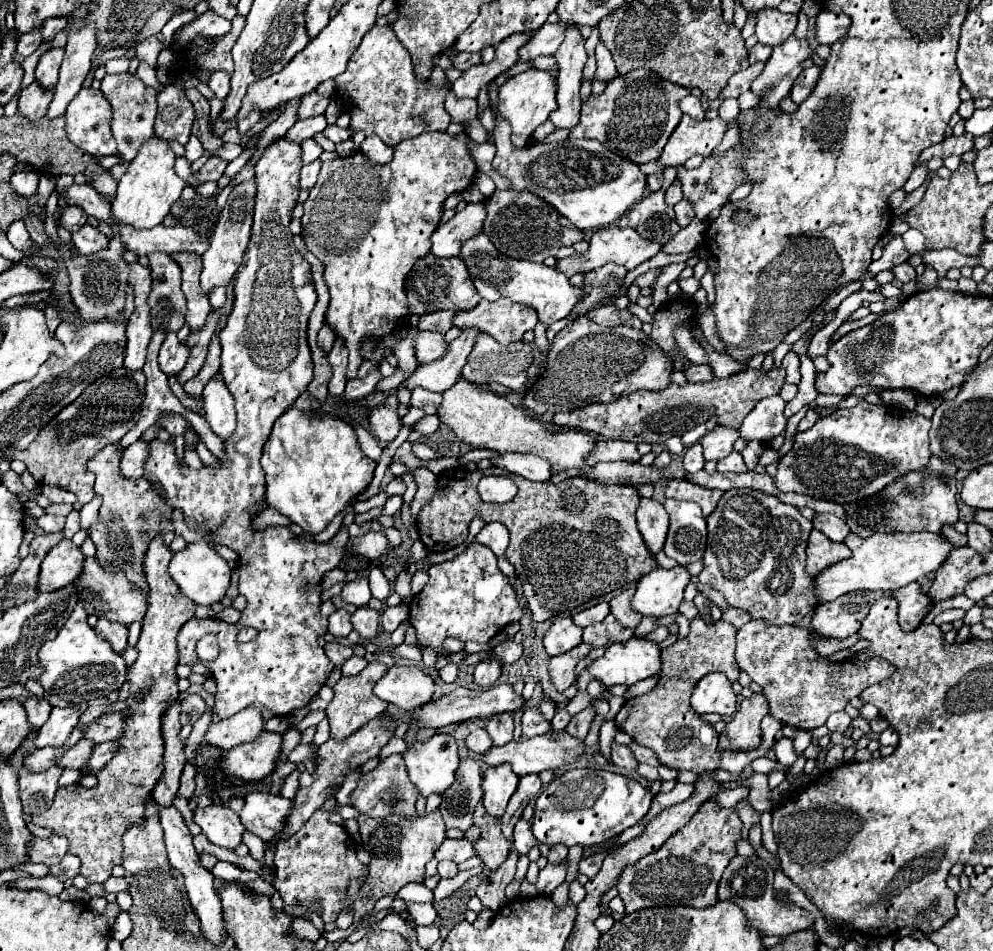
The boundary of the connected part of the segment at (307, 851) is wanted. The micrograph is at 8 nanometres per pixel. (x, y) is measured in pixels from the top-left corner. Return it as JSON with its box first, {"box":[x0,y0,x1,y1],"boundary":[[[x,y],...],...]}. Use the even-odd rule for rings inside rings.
{"box":[274,808,368,924],"boundary":[[[320,808],[312,814],[312,818],[288,840],[280,842],[274,852],[274,866],[276,866],[276,888],[284,900],[284,904],[304,904],[316,902],[322,908],[324,924],[334,922],[342,910],[346,888],[352,878],[364,880],[368,870],[364,864],[356,860],[356,848],[346,834],[344,826],[330,822],[330,810]]]}

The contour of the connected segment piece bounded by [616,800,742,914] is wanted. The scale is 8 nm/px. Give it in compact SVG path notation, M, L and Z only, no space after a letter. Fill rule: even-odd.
M704 802L692 816L688 826L682 826L664 846L640 858L634 866L626 866L618 878L618 894L624 900L626 912L636 912L650 906L692 906L710 908L718 902L716 888L724 868L736 854L742 822L734 808L722 808L718 802Z

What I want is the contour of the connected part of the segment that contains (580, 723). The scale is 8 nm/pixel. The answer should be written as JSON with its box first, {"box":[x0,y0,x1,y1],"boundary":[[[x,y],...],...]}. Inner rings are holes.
{"box":[566,706,596,740],"boundary":[[[588,706],[586,710],[582,710],[582,712],[578,712],[576,716],[572,716],[570,724],[566,726],[566,732],[570,732],[570,734],[578,736],[580,740],[584,740],[584,736],[586,736],[588,730],[590,730],[590,724],[592,724],[594,716],[596,716],[596,710],[594,710],[592,706]]]}

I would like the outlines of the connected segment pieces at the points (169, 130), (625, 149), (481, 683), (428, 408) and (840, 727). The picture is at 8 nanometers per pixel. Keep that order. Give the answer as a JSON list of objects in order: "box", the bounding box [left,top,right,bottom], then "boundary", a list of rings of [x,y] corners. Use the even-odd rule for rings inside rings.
[{"box":[154,84,194,144],"boundary":[[[170,84],[158,94],[158,114],[154,124],[156,138],[178,140],[186,144],[190,138],[190,128],[194,122],[192,102],[186,98],[184,90]]]},{"box":[570,68,690,164],"boundary":[[[646,68],[632,70],[626,76],[616,76],[606,86],[604,94],[590,96],[582,104],[580,122],[570,130],[570,138],[594,138],[602,142],[604,148],[618,152],[622,158],[636,164],[656,160],[682,118],[678,102],[686,94],[690,94],[688,88],[662,80]]]},{"box":[474,658,500,690],"boundary":[[[496,658],[488,660],[488,662],[480,662],[474,668],[474,684],[482,690],[492,688],[494,682],[498,680],[498,676],[500,676],[500,662]]]},{"box":[410,387,442,414],"boundary":[[[416,387],[412,391],[410,406],[423,409],[426,414],[436,414],[442,399],[441,393],[433,395],[432,392],[426,389]]]},{"box":[826,712,852,732],"boundary":[[[834,712],[834,714],[828,718],[826,726],[828,726],[830,732],[844,732],[844,730],[850,726],[850,722],[852,722],[852,718],[850,718],[846,712]]]}]

